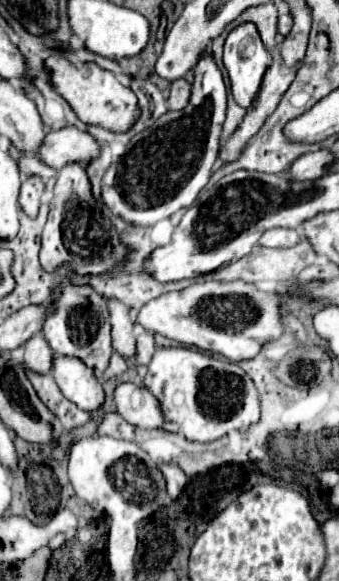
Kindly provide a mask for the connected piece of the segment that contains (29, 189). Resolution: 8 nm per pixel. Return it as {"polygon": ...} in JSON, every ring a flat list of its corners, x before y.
{"polygon":[[31,175,31,177,27,177,27,179,23,181,21,193,19,193,19,203,21,203,21,209,23,209,29,217,37,215,39,205,41,205,41,195,43,195,43,191,45,191,45,183,43,183,41,177]]}

